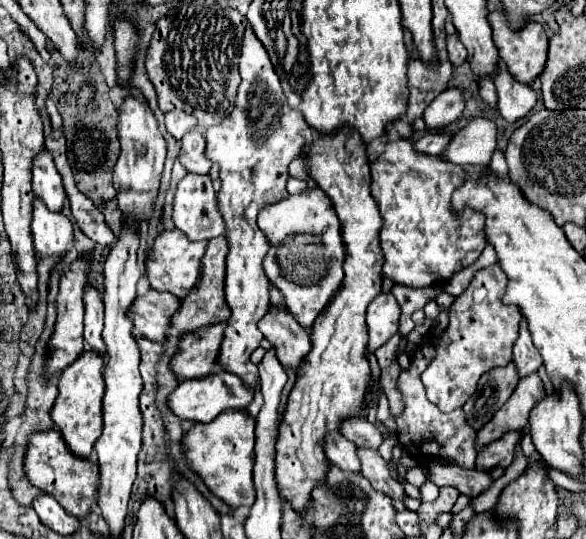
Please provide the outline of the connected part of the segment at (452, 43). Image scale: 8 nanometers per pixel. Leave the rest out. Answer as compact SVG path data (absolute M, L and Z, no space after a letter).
M448 35L446 37L446 49L448 49L448 57L450 57L452 65L456 65L456 67L462 65L468 57L468 53L466 53L462 41L458 39L458 35Z

